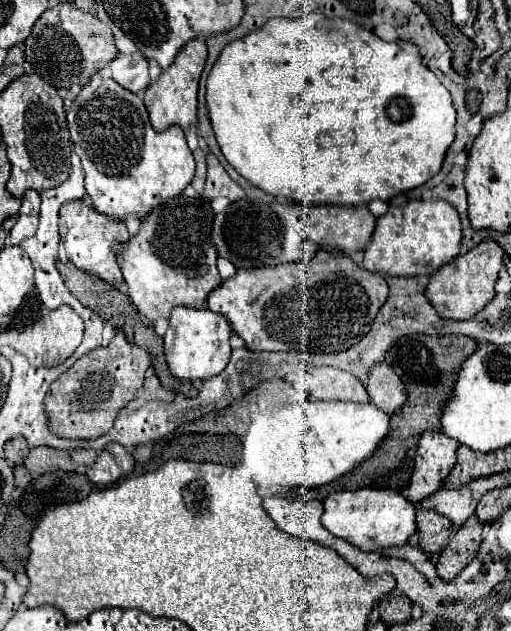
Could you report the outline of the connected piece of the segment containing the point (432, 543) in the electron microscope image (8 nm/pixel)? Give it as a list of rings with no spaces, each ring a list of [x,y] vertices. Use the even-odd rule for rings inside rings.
[[[418,510],[416,526],[420,536],[418,544],[426,554],[438,554],[452,536],[452,522],[434,510]]]

